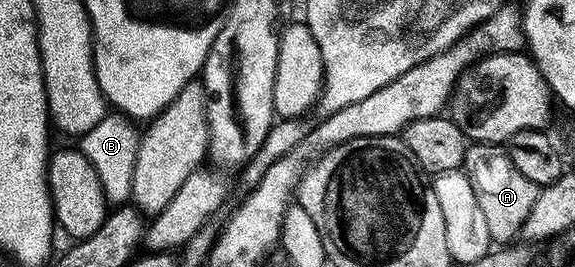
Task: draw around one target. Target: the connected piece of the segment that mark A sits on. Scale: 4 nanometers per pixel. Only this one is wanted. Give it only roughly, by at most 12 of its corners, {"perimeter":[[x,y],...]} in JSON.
{"perimeter":[[497,144],[463,166],[497,244],[512,243],[539,187]]}

